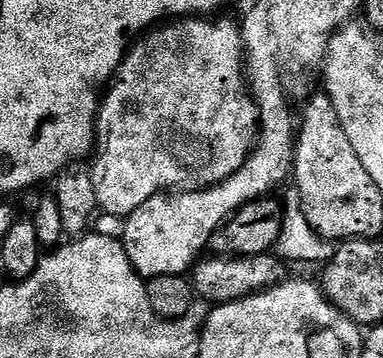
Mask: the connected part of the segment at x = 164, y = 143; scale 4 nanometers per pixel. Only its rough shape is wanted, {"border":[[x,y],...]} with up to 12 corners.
{"border":[[180,18],[129,47],[90,179],[127,218],[213,188],[258,128],[242,28]]}

